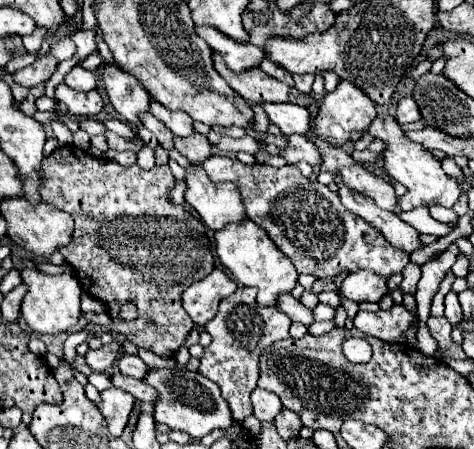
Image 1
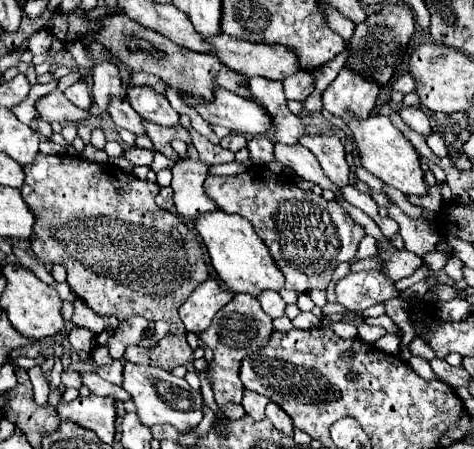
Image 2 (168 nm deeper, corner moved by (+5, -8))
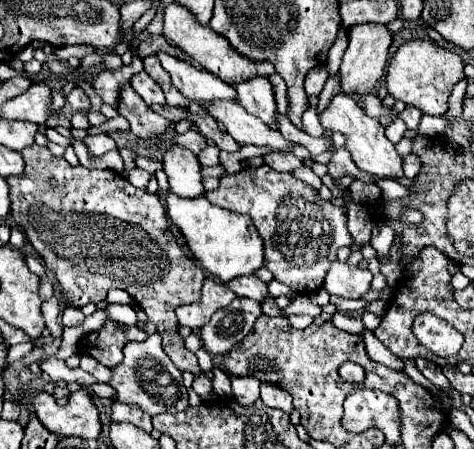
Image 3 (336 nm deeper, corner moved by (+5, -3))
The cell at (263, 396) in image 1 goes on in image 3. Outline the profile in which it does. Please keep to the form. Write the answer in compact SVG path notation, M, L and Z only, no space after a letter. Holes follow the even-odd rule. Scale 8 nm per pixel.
M229 375L231 379L231 391L233 397L241 403L241 405L251 405L255 403L255 399L259 397L259 385L261 381L247 375L247 377L237 377L237 375Z

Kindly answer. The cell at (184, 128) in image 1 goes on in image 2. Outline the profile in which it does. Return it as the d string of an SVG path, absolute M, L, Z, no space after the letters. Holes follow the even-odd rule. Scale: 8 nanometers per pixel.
M131 86L127 100L143 120L149 120L153 124L167 126L167 128L179 126L179 114L173 110L169 100L163 94L155 92L153 88Z

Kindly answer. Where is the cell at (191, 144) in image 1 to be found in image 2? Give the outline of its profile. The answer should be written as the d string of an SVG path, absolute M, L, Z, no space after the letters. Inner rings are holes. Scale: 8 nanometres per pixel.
M143 120L143 122L145 122L145 128L147 128L147 136L153 140L155 148L157 148L161 154L165 154L167 158L179 162L181 156L173 150L171 140L173 140L173 138L181 138L187 146L191 146L191 134L189 134L183 126L179 126L179 128L163 128L163 126L151 124L151 122L147 122L147 120Z

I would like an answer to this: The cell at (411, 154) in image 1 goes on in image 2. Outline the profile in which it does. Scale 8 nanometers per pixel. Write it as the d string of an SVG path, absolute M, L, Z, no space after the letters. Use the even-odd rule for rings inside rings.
M369 116L367 120L355 120L355 124L347 124L347 126L351 128L357 140L357 150L365 170L369 170L385 184L401 190L403 194L417 194L417 196L429 194L429 186L419 166L419 154L415 152L413 144L403 136L403 132L395 128L387 116Z

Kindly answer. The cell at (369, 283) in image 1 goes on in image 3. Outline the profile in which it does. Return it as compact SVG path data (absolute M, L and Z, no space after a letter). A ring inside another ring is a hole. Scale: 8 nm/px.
M335 259L325 275L323 289L327 289L331 295L339 295L345 299L359 299L369 291L373 275L369 269L353 267L345 261Z

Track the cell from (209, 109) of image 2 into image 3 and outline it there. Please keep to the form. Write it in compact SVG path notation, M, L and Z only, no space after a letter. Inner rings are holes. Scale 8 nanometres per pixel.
M163 51L157 53L161 67L171 75L173 85L189 99L189 101L215 101L215 99L235 99L233 85L221 81L215 73L203 71L189 61L171 57Z

